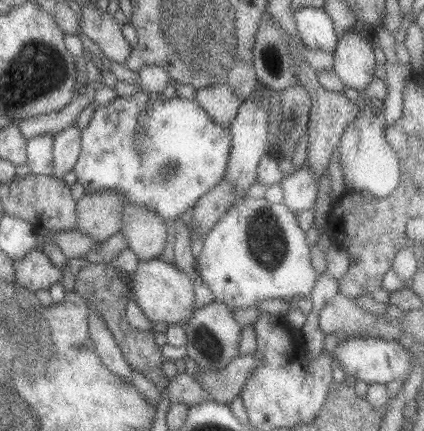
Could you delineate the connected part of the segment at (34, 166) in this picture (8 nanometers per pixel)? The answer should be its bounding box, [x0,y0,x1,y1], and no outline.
[25,133,52,176]

